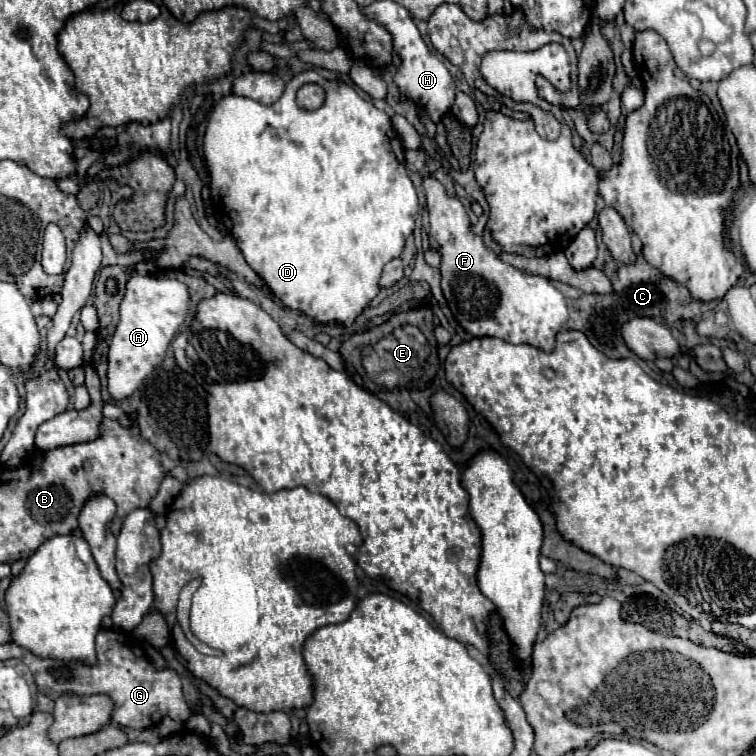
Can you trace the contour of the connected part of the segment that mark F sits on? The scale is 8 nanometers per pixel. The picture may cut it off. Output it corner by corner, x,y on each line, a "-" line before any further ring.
423,177
431,231
439,243
441,289
457,323
473,337
497,337
507,343
529,343
541,351
555,349
555,335
565,327
569,309
563,293
545,277
529,275
505,261
475,235
459,199
451,199
433,177

